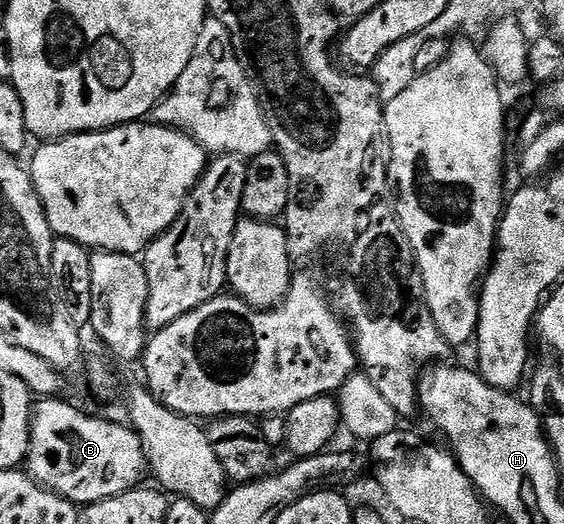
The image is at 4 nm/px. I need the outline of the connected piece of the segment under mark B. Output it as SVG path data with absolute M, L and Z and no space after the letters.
M47 396L36 401L31 416L31 443L27 449L25 472L39 486L60 494L76 504L86 504L97 500L109 500L125 492L136 489L148 473L147 457L138 434L130 425L110 422L107 418L90 418L83 410L62 402L62 397Z

